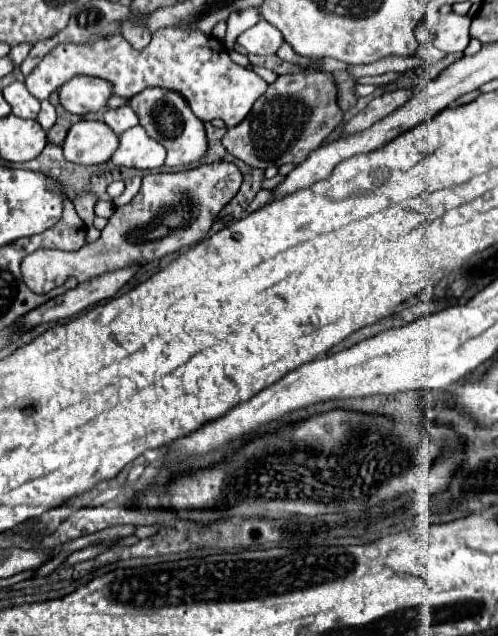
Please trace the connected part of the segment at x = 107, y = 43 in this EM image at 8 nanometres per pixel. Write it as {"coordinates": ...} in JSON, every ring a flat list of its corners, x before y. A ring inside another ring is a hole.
{"coordinates":[[158,29,152,35,150,45,142,51,132,49,120,33,114,33,94,43,56,45,26,77,26,87,38,101,48,99,52,91,62,87,74,75,94,75,106,79,112,83,114,95,122,99,132,99,144,87,164,87,180,93,200,121,206,123,222,119,226,127,234,127,248,115,254,101,266,91,268,85,254,71,230,61,224,49,222,41,200,33,198,29]]}

